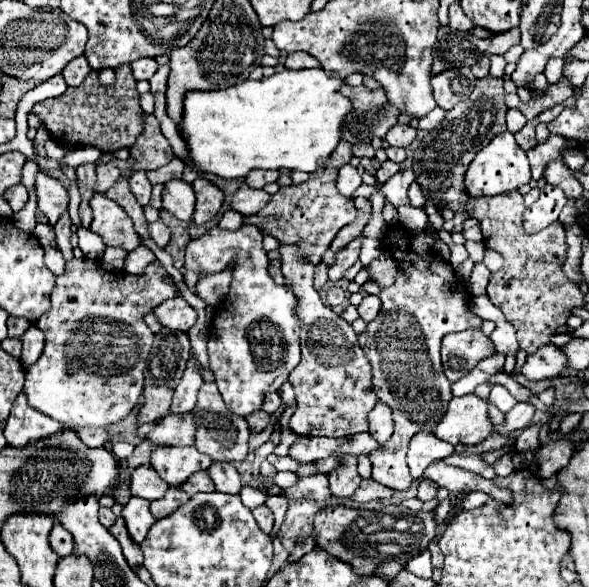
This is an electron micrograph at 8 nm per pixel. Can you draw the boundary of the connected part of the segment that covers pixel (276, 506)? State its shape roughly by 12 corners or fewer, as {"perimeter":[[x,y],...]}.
{"perimeter":[[273,495],[266,506],[274,513],[275,522],[271,539],[279,533],[288,509],[288,500]]}

